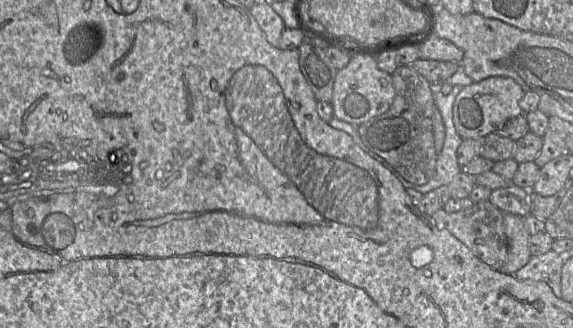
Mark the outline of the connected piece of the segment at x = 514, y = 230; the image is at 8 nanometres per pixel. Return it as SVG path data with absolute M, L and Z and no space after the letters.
M504 213L503 225L508 242L508 257L500 271L507 275L513 275L524 267L532 256L528 246L531 235L526 227L524 217Z

